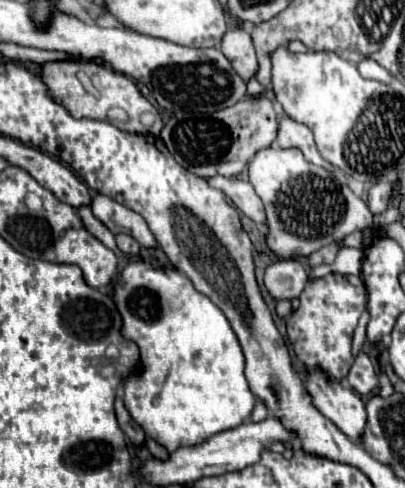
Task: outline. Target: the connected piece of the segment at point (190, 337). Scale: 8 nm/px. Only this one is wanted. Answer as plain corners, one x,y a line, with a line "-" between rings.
133,261
123,269
121,279
115,285
115,303
123,317
121,335
139,345
143,363
141,373
133,373
125,379
123,401
147,437
173,453
185,445
199,445
211,435
237,427
249,419
255,407
255,395
243,375
245,357
239,339
223,311
207,295
199,293
183,273
175,269
165,273
145,261

